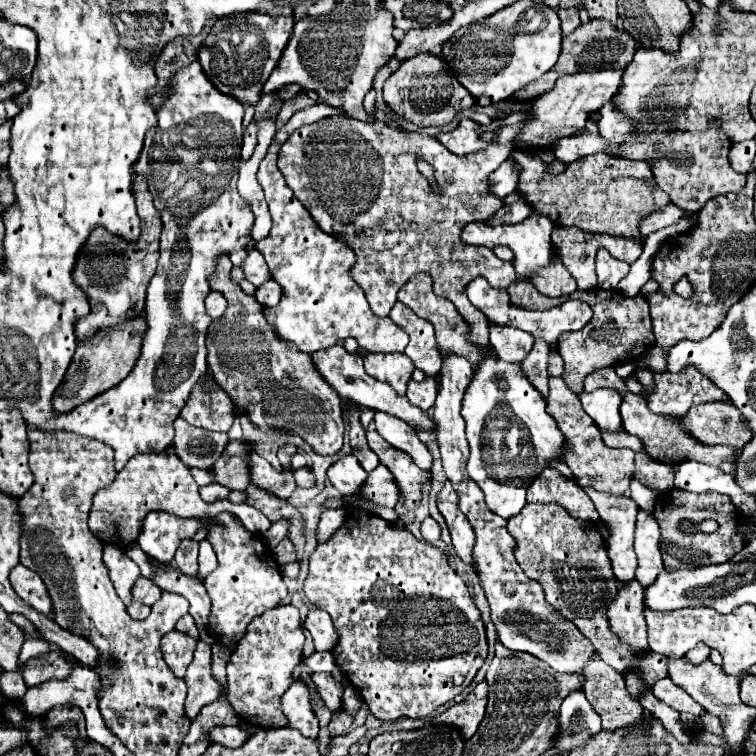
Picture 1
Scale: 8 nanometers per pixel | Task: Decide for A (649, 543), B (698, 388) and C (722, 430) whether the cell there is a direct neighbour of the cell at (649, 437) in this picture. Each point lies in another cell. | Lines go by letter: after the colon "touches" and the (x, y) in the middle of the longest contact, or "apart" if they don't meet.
A: apart
B: touches (654, 411)
C: touches (702, 443)

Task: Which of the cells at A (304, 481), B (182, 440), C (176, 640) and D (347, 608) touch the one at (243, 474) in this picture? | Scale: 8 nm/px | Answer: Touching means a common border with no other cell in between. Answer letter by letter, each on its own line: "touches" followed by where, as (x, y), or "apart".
A: apart
B: touches (219, 458)
C: apart
D: apart

